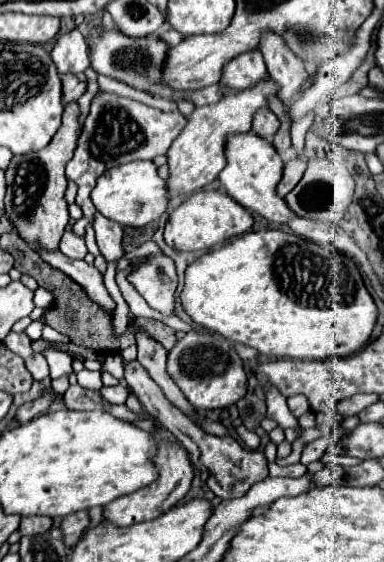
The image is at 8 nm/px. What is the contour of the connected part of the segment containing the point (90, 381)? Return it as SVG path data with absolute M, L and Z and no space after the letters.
M83 370L77 374L77 382L83 388L91 388L91 390L99 390L103 386L101 382L101 372L91 372L91 370Z

